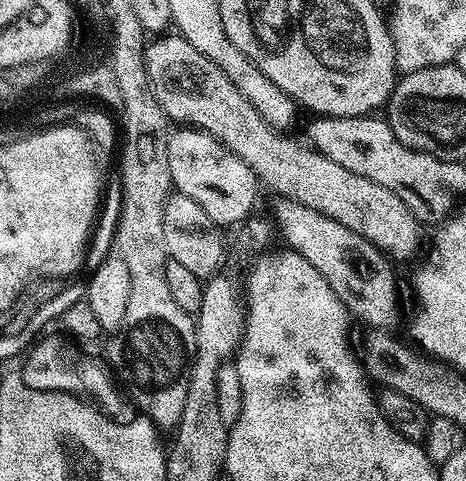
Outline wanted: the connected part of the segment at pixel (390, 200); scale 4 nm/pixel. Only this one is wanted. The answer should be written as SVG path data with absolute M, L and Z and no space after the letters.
M165 34L154 39L157 41L154 44L152 41L146 47L145 65L151 90L159 106L174 125L192 126L208 132L227 150L243 158L243 162L247 162L247 166L257 175L262 185L267 184L273 191L281 192L277 194L282 197L314 208L319 214L334 219L342 226L347 226L394 261L409 260L416 254L417 247L421 244L423 225L420 220L414 218L411 210L407 210L407 206L403 206L403 202L396 194L391 194L391 190L379 186L379 182L371 182L371 178L363 178L363 174L351 174L351 170L339 166L339 162L331 162L331 158L327 158L316 148L306 146L304 143L296 144L295 141L280 136L274 125L263 122L255 106L251 106L251 102L247 102L247 98L243 98L239 90L235 90L235 82L231 82L231 78L227 78L227 74L223 74L223 70L219 70L219 66L215 66L211 58L199 54L199 50L195 50L195 46L191 46L191 42L187 42L181 35L169 35Z

